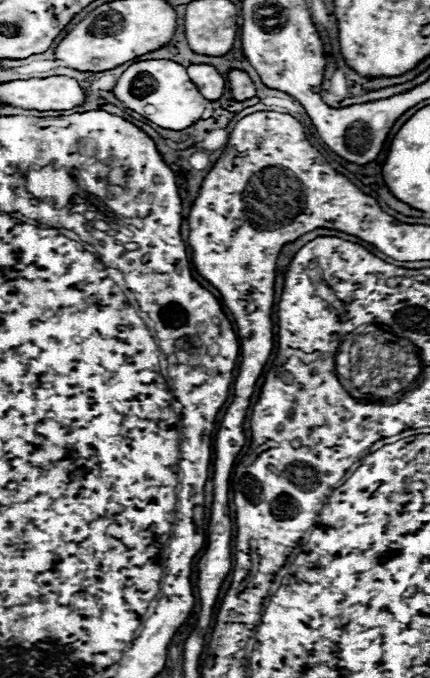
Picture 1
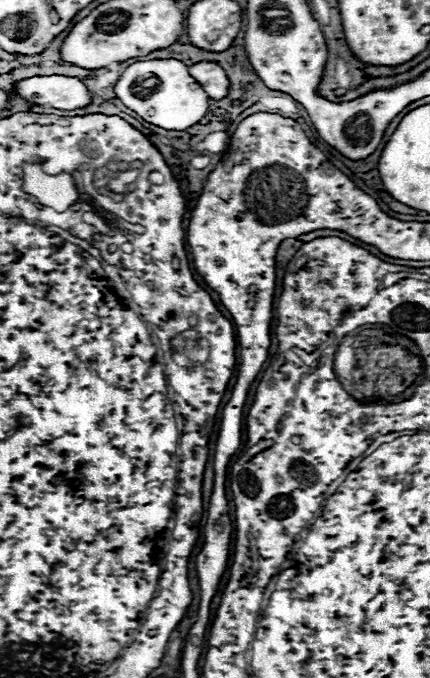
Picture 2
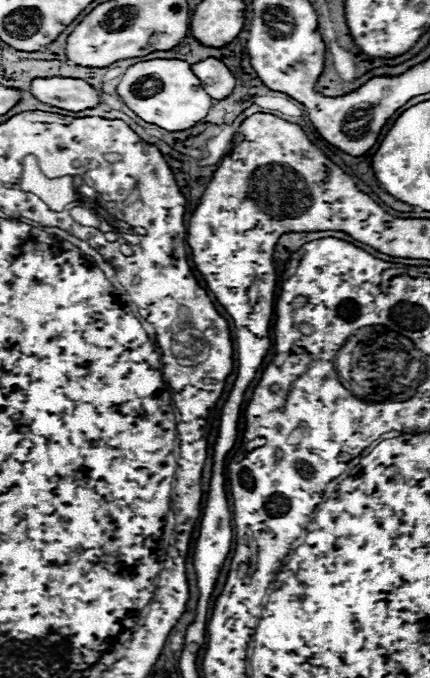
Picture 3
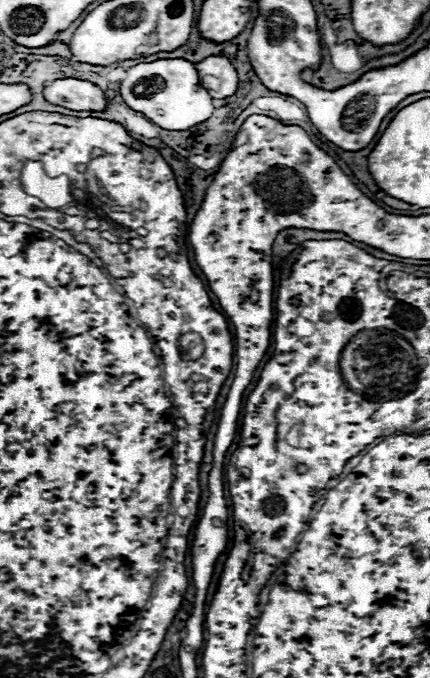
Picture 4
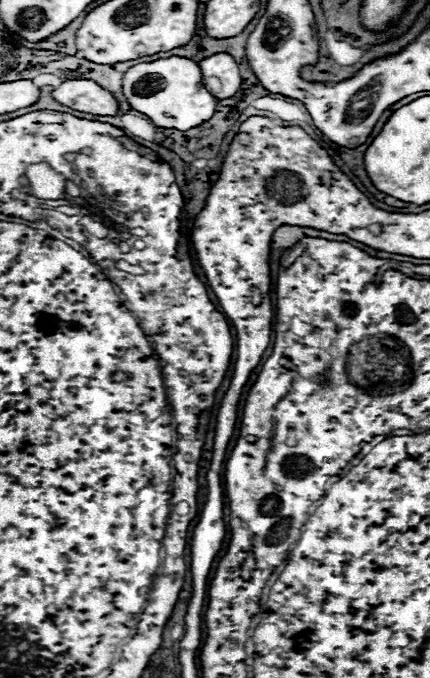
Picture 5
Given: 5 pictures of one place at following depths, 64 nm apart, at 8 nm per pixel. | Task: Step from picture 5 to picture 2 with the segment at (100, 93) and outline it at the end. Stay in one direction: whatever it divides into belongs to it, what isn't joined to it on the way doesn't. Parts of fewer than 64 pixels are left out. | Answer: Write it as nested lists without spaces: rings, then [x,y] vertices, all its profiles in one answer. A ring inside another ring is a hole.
[[[32,76],[20,80],[14,94],[22,96],[28,104],[50,106],[56,110],[76,110],[92,102],[90,90],[70,76]]]

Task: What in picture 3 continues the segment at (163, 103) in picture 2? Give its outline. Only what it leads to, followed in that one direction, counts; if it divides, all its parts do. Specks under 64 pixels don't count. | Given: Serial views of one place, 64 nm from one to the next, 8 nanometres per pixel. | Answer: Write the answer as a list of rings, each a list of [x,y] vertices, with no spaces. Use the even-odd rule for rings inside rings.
[[[158,58],[130,66],[124,72],[116,92],[122,102],[142,120],[156,124],[168,132],[182,132],[192,128],[212,108],[212,98],[204,92],[200,80],[192,74],[190,64],[176,58]]]

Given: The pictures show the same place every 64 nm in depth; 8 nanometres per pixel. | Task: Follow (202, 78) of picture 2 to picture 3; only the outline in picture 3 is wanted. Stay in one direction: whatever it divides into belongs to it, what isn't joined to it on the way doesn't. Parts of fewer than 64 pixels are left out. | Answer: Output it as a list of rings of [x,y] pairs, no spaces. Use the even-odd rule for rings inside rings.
[[[206,58],[198,64],[192,64],[192,72],[196,74],[196,78],[200,78],[204,90],[214,100],[222,100],[222,98],[230,96],[234,90],[236,80],[234,80],[232,72],[224,66],[224,62],[216,60],[216,58]]]

